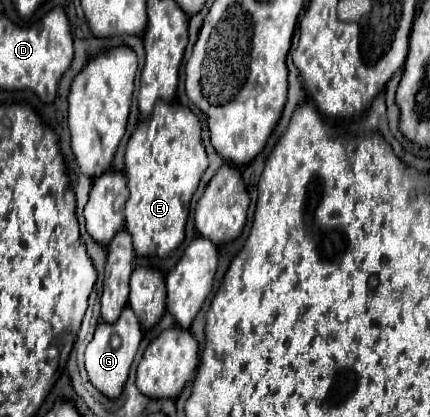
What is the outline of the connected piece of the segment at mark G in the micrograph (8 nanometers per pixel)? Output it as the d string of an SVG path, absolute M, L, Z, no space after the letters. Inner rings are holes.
M129 307L123 309L117 323L99 323L97 325L95 337L91 339L91 343L85 349L85 369L87 369L89 381L93 383L93 387L97 391L101 391L105 397L117 399L121 395L123 385L125 385L127 375L129 375L129 367L135 359L135 353L139 349L141 339L143 339L143 333L141 333L139 321ZM115 335L119 337L119 341L113 341Z

